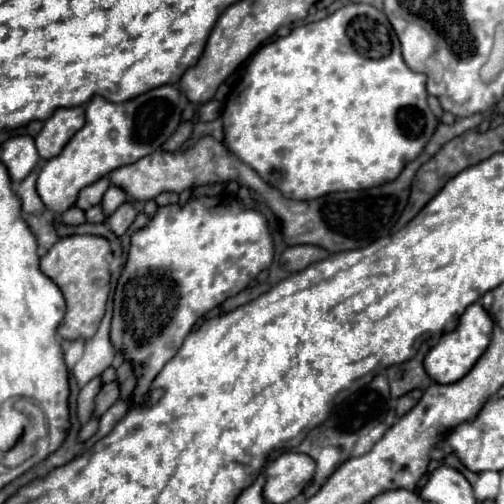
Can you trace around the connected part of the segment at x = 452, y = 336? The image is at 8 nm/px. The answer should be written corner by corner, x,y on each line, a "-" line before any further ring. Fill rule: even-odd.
474,302
472,306
468,306
466,312
460,316
458,326
452,332
446,332
440,338
440,342
426,354
426,358
424,358
426,374
438,384
458,382
464,374
468,374
468,370
472,370
476,360
488,348
490,338
492,338
492,326
494,326
494,322
488,316
488,312
480,306
480,302

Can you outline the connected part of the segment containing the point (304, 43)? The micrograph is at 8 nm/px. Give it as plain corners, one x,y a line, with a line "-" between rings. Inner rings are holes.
348,4
348,6
336,10
332,16
326,16
320,22
298,26
288,36
278,38
270,44
264,44
250,58
246,76
242,82
244,82
244,90
226,102
226,108
222,114
228,150
232,150
244,164
252,166
260,174
260,178
264,178
264,182
268,182
270,186
276,186
286,198
294,198
294,200
312,200
312,198
320,198
324,194
332,194
332,192
340,192
340,190
344,190
344,192
368,190
372,186
380,186
384,182
396,180
400,170
404,168
404,164
408,164
420,156
420,152
430,142
430,138
438,126
438,120
426,102
426,98
428,98
426,74
414,72
406,66
406,62
400,54
400,42
392,30
388,18
370,4

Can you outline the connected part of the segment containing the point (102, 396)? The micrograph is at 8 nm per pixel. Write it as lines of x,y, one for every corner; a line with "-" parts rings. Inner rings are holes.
116,382
104,384
102,390
100,390
98,396
96,396
96,406
94,406
92,418
100,418
116,400
118,400
118,384
116,384

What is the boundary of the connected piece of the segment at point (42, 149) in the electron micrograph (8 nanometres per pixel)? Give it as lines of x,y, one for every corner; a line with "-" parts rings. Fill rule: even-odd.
60,108
46,122
36,136
36,148
40,158
50,160
68,144
68,140
84,126
84,108

